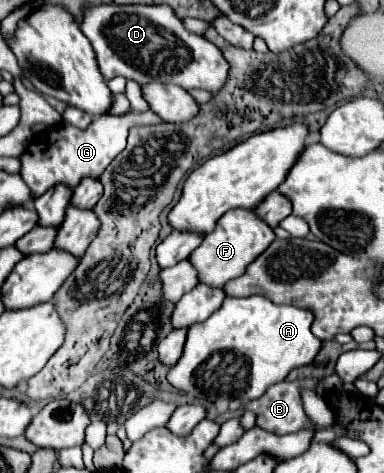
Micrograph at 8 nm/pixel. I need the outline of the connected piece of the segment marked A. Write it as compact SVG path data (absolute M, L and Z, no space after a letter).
M250 295L244 299L226 297L224 305L212 317L208 317L208 321L202 321L188 329L184 355L170 369L168 381L198 403L214 403L218 397L240 399L242 403L258 399L268 391L268 387L284 381L292 369L310 365L314 361L322 347L322 341L312 333L312 321L312 311L296 305L278 305L262 295Z

